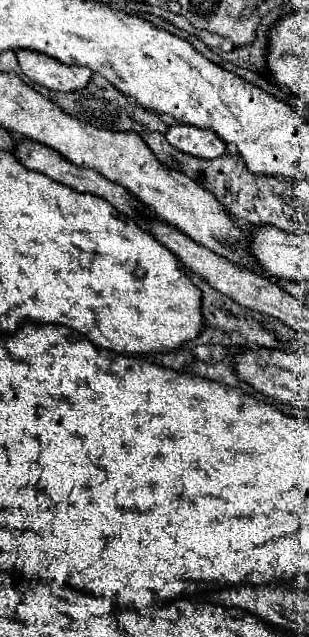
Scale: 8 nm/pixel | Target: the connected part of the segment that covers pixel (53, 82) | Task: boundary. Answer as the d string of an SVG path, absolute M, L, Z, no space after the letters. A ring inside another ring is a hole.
M18 50L18 64L22 72L34 82L52 92L76 92L92 78L90 68L66 66L50 56L32 50Z

